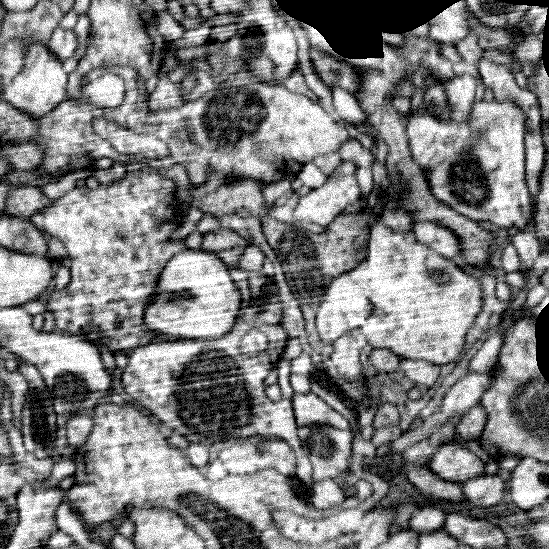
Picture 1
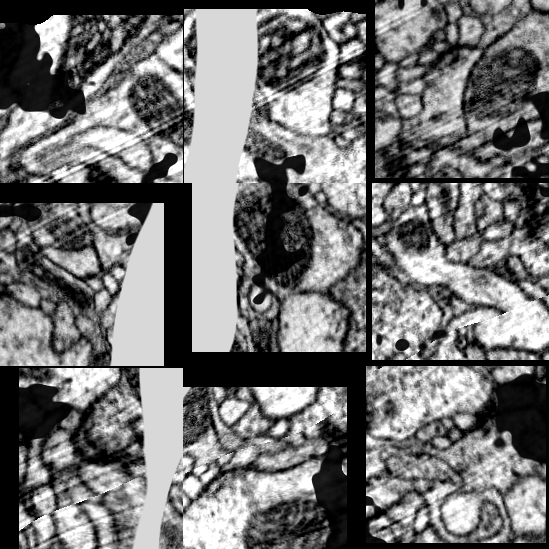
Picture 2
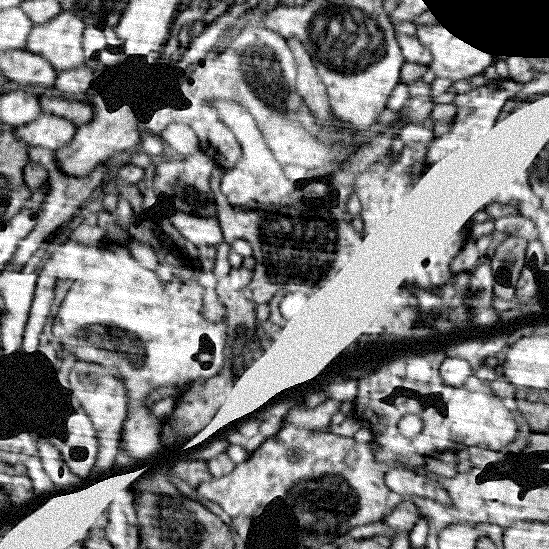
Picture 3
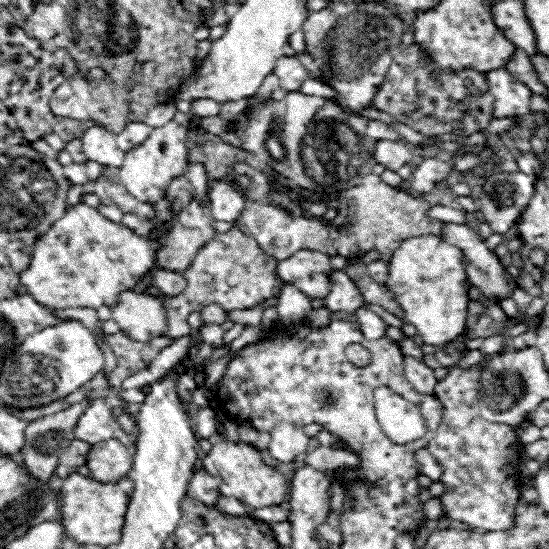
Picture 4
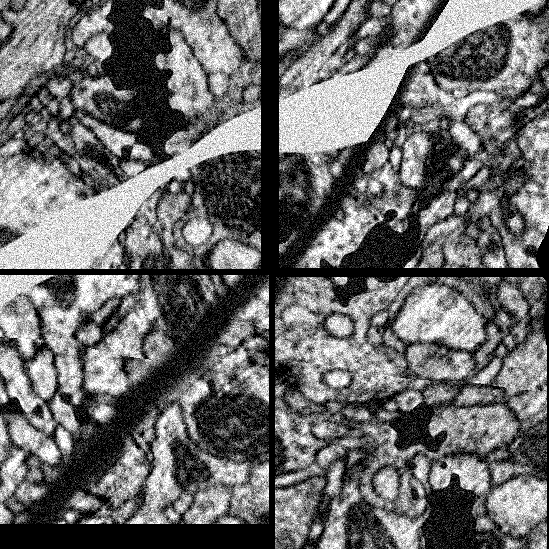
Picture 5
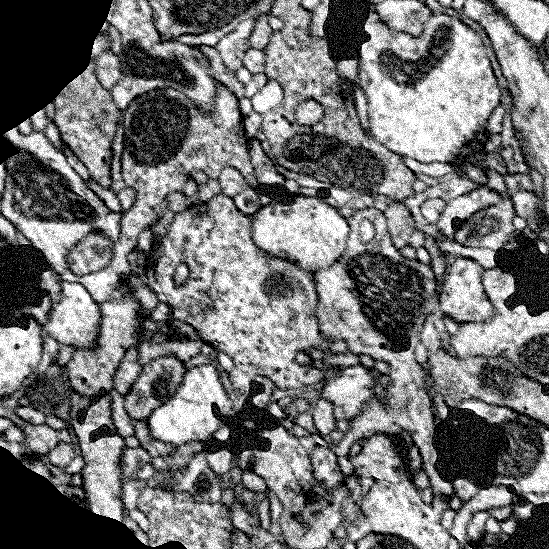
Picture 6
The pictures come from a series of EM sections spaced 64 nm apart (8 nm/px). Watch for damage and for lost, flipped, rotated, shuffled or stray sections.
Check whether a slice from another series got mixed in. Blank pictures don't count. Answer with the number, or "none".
4

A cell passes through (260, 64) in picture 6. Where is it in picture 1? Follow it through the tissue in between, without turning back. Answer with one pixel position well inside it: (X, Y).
(328, 163)

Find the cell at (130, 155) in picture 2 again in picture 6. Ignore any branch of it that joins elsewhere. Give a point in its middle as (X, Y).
(460, 296)

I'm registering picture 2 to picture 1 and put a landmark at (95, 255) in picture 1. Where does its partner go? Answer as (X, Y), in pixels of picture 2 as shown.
(439, 353)

